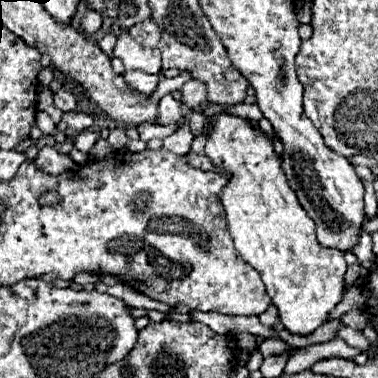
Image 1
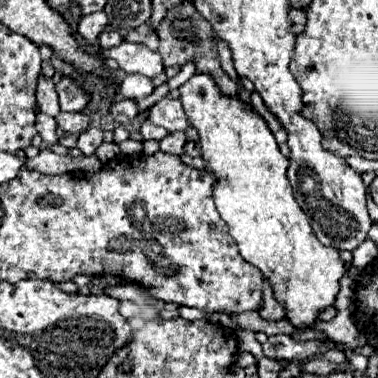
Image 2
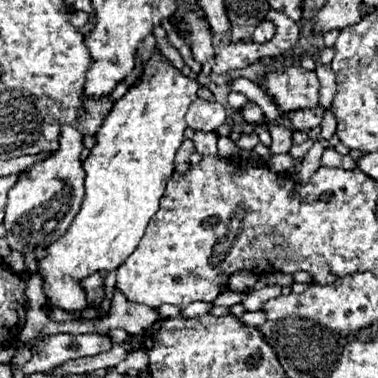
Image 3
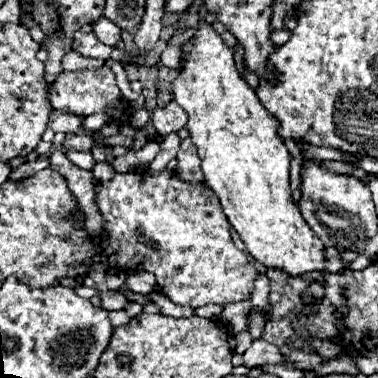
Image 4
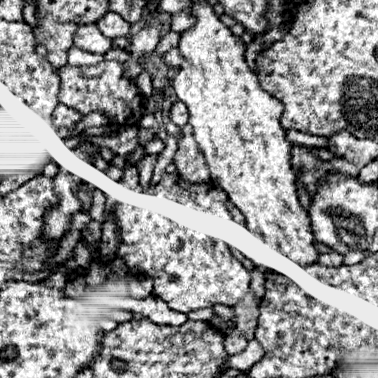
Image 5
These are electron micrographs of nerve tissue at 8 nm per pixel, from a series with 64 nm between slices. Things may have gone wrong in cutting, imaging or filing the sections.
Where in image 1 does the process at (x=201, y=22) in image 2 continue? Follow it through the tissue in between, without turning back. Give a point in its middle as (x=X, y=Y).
(x=188, y=43)

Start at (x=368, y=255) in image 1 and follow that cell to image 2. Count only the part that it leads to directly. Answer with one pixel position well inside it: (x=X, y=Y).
(x=364, y=257)

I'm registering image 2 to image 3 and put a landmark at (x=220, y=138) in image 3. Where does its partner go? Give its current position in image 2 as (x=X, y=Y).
(x=154, y=140)

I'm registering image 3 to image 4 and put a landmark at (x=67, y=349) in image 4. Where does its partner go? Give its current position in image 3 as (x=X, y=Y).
(x=312, y=345)

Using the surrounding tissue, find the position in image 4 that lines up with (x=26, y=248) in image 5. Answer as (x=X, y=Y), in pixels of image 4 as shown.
(x=28, y=245)

